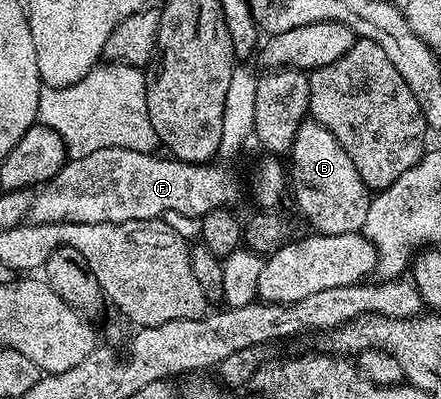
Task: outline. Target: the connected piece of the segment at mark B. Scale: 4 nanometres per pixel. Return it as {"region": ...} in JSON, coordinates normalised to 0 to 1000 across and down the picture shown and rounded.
{"region":[[[705,301],[683,306],[662,353],[658,398],[658,476],[671,484],[671,516],[689,534],[705,574],[719,586],[776,591],[814,586],[830,561],[846,489],[834,464],[812,441],[803,401],[785,391],[785,371],[766,361],[757,331]]]}

